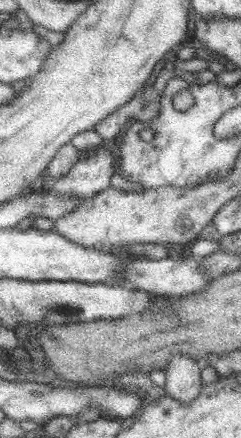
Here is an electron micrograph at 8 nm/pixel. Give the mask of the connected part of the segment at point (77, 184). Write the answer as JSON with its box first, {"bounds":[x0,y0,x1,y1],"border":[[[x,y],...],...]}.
{"bounds":[39,145,116,198],"border":[[[100,145],[94,151],[87,152],[68,176],[50,178],[39,185],[46,192],[92,198],[113,187],[115,174],[116,157],[110,151],[110,145]]]}

